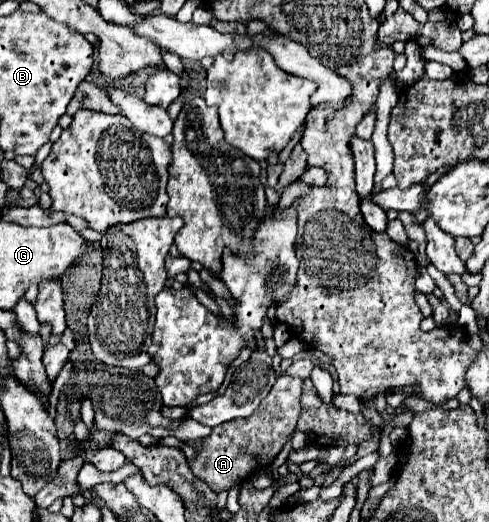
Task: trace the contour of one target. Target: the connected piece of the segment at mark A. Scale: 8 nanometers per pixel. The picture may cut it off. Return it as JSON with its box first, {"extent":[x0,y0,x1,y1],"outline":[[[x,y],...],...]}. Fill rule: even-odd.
{"extent":[188,375,302,493],"outline":[[[280,375],[274,389],[268,393],[266,399],[262,399],[252,417],[234,419],[214,427],[210,437],[204,437],[202,445],[196,447],[194,459],[188,459],[194,477],[204,481],[214,493],[220,493],[256,475],[250,471],[268,467],[296,429],[300,417],[300,387],[302,379]]]}

